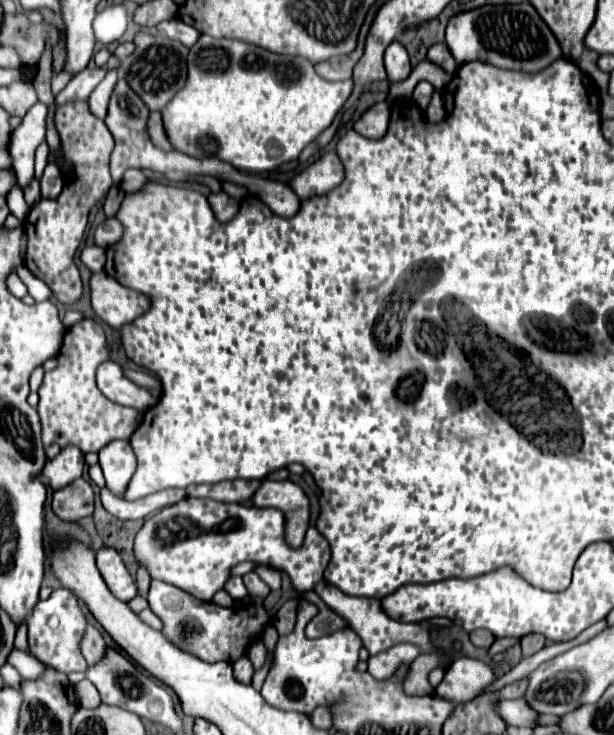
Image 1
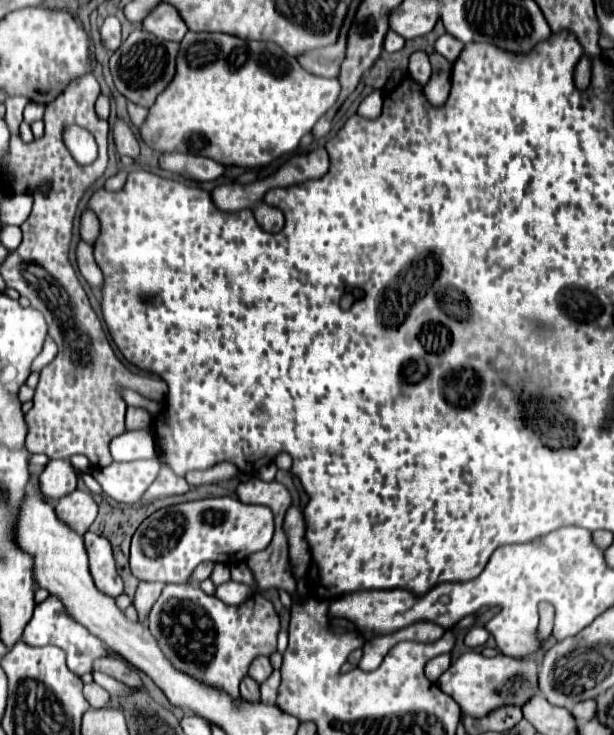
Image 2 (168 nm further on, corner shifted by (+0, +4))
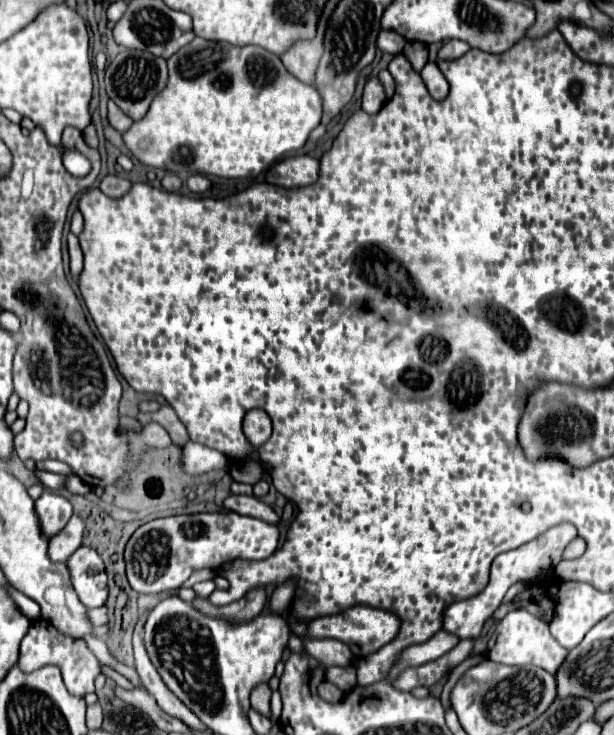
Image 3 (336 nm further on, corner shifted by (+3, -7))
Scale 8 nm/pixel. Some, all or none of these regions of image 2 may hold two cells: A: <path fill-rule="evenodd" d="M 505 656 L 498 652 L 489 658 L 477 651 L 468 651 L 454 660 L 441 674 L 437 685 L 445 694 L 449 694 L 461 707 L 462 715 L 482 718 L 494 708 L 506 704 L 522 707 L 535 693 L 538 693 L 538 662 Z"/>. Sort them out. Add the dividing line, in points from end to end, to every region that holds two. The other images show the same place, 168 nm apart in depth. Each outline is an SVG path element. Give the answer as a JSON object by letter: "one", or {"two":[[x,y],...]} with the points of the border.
{"A":"one"}

